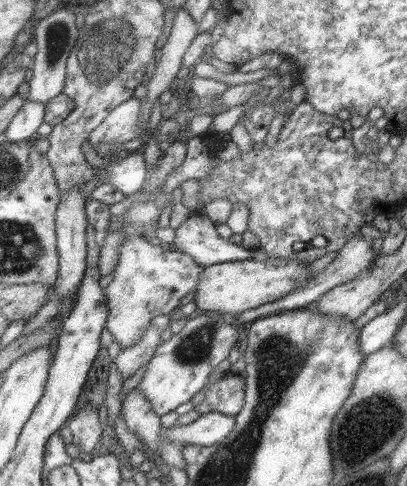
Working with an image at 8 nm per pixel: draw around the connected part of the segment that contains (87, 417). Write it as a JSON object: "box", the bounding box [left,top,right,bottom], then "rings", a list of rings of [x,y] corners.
{"box":[67,404,102,453],"rings":[[[85,404],[79,408],[73,417],[69,418],[67,427],[71,431],[72,443],[79,452],[95,453],[95,444],[102,434],[97,410],[93,404]]]}

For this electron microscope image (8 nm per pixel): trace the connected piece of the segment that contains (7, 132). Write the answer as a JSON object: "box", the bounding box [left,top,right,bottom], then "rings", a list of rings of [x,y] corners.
{"box":[2,100,44,144],"rings":[[[25,100],[2,133],[7,138],[6,142],[12,144],[27,142],[29,136],[35,134],[35,130],[43,121],[44,104],[35,100]]]}

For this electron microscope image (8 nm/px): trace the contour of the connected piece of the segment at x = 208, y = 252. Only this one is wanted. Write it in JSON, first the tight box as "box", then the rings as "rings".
{"box":[172,212,253,267],"rings":[[[201,212],[191,213],[187,222],[174,231],[172,243],[176,252],[187,254],[200,267],[253,258],[253,250],[221,239],[215,224]]]}

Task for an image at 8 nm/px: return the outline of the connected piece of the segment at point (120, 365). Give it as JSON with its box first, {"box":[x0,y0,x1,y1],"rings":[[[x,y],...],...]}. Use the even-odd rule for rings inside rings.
{"box":[115,314,169,379],"rings":[[[159,314],[149,321],[145,332],[139,337],[139,341],[121,349],[115,357],[115,370],[121,374],[123,379],[130,377],[135,370],[149,362],[157,345],[161,342],[160,334],[165,328],[169,328],[169,315]]]}

